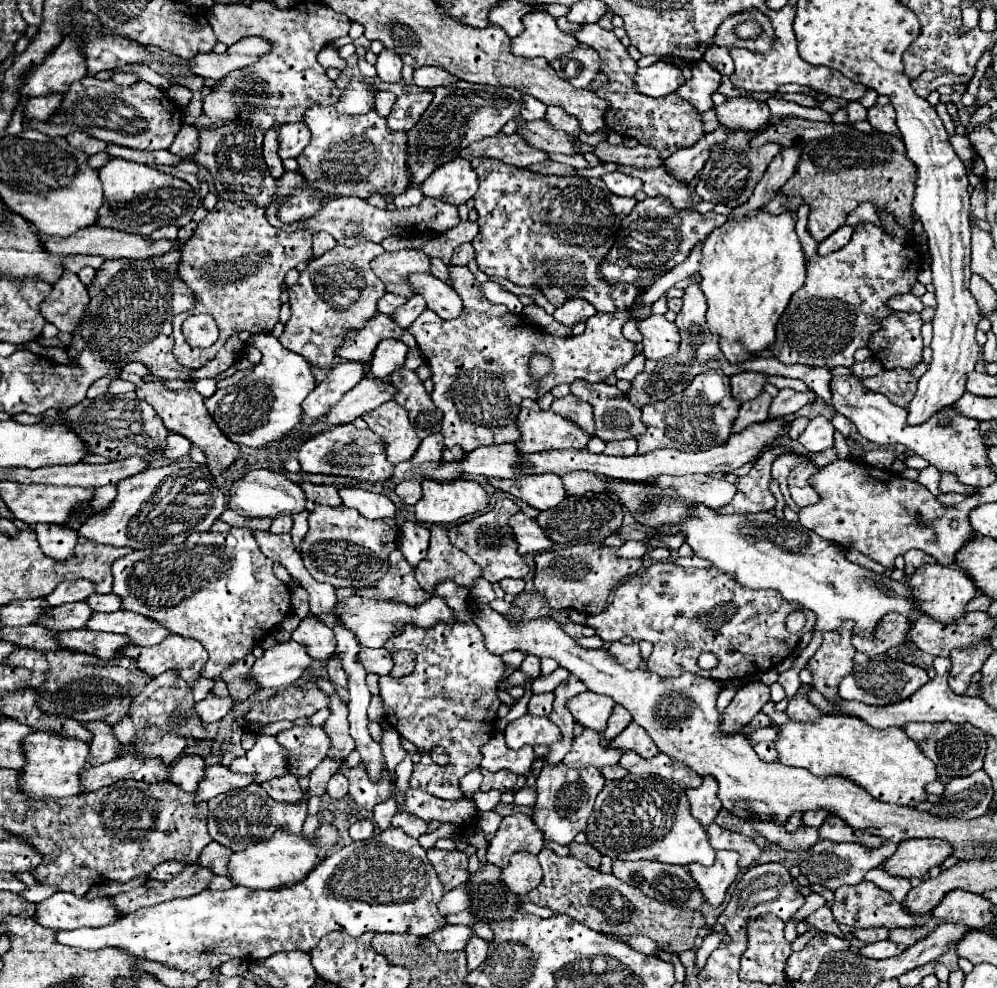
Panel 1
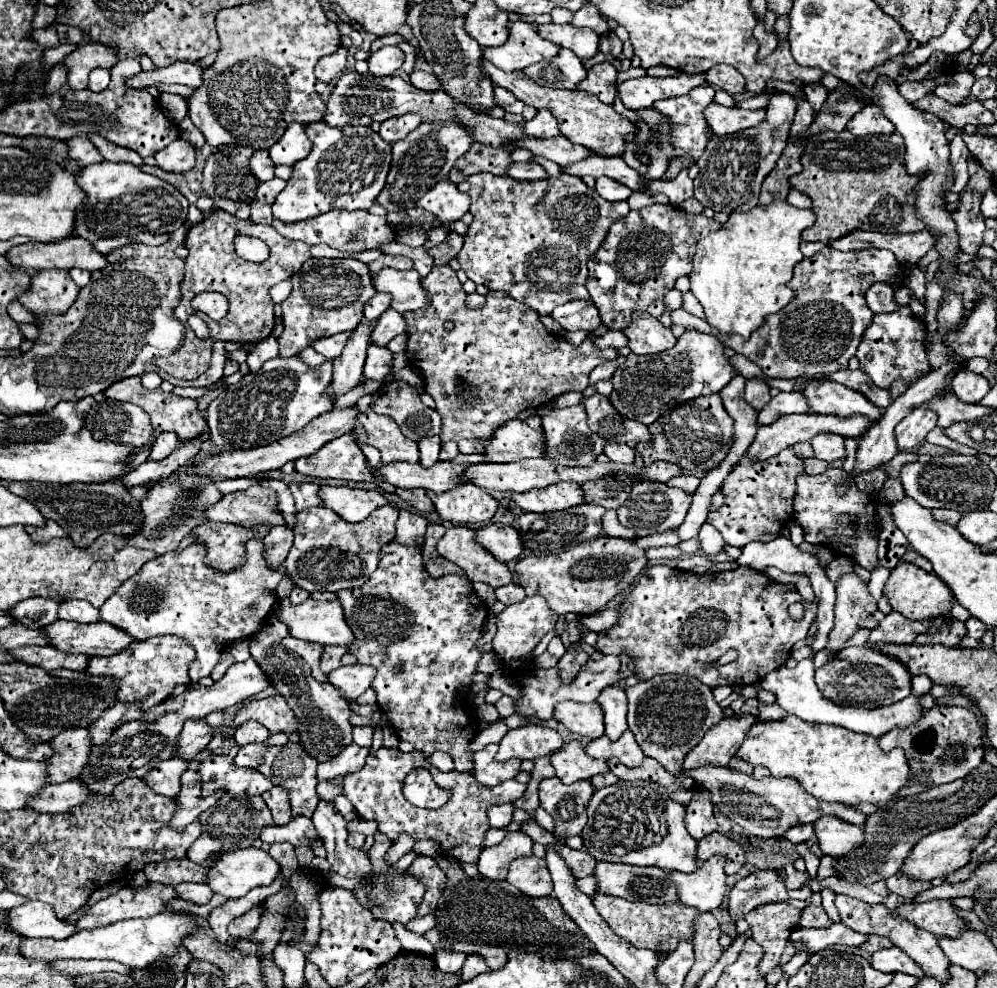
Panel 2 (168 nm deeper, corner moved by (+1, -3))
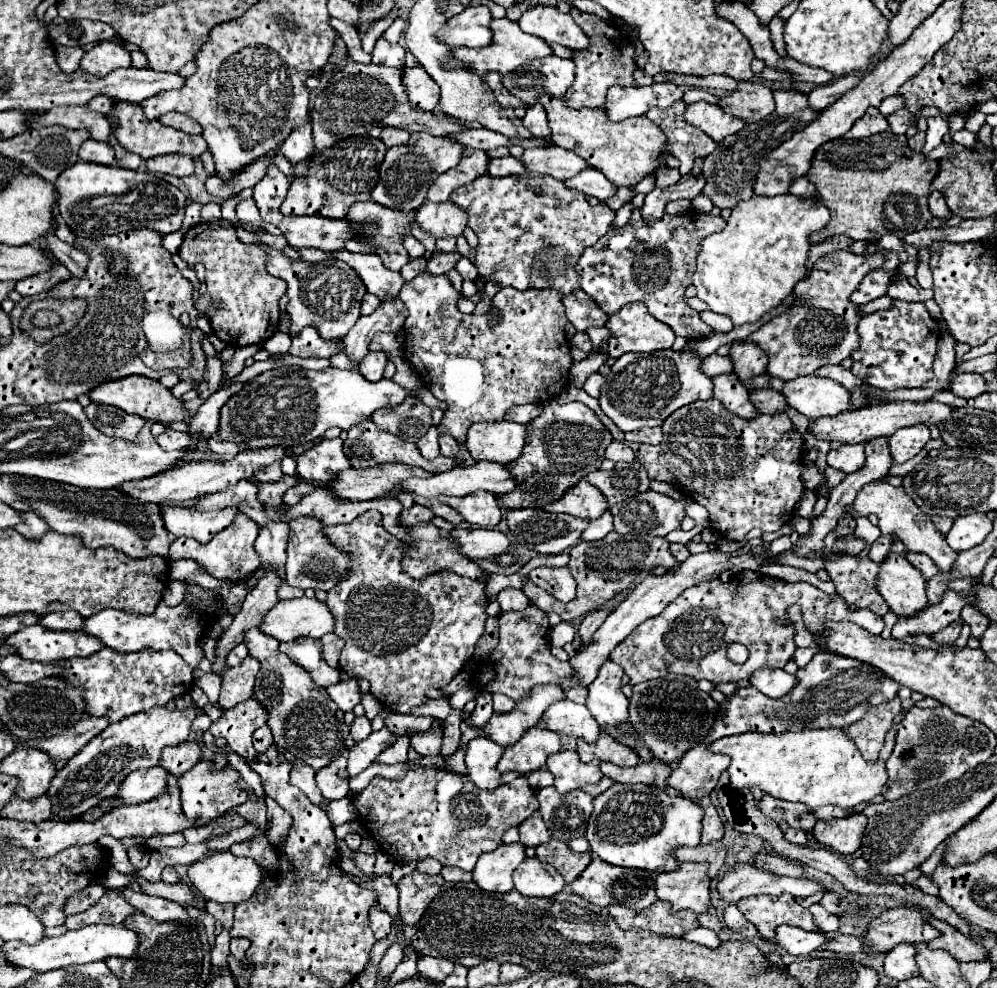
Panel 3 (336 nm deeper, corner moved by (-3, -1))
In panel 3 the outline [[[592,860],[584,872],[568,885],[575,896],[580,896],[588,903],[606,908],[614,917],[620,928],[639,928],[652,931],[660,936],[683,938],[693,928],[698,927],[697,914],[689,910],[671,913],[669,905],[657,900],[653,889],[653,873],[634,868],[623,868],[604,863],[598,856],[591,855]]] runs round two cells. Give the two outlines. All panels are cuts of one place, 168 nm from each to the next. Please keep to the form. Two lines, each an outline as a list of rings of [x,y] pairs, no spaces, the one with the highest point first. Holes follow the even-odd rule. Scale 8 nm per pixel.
[[[591,855],[592,860],[584,872],[568,885],[575,896],[580,896],[588,903],[606,908],[607,906],[624,906],[632,910],[642,910],[657,902],[655,889],[653,889],[653,873],[634,868],[623,868],[604,863],[598,856]]]
[[[661,900],[638,911],[624,906],[607,906],[606,909],[620,928],[639,928],[671,938],[683,938],[699,925],[695,912],[683,910],[671,913],[669,905]]]

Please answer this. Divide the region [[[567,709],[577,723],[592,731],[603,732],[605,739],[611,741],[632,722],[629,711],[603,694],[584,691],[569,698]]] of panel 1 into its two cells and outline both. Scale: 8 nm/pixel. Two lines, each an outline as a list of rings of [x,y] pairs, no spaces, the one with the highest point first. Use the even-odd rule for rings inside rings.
[[[586,690],[569,698],[566,707],[573,715],[575,722],[601,733],[605,731],[614,705],[616,705],[615,701],[608,696]]]
[[[614,705],[612,715],[608,719],[605,731],[602,731],[605,739],[607,741],[615,739],[631,722],[632,718],[629,711],[621,705]]]

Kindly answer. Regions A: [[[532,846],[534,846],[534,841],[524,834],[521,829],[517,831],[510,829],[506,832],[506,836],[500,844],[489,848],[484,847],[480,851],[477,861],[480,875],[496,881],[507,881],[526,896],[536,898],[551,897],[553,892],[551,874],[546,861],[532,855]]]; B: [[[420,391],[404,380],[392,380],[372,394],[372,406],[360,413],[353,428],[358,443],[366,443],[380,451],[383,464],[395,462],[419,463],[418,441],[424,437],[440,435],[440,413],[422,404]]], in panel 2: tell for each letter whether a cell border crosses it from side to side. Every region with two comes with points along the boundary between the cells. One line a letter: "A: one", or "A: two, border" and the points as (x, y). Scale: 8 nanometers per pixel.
A: two, border (531, 855), (516, 857), (507, 868), (505, 880)
B: two, border (370, 407), (377, 413), (391, 417), (396, 425), (416, 443)

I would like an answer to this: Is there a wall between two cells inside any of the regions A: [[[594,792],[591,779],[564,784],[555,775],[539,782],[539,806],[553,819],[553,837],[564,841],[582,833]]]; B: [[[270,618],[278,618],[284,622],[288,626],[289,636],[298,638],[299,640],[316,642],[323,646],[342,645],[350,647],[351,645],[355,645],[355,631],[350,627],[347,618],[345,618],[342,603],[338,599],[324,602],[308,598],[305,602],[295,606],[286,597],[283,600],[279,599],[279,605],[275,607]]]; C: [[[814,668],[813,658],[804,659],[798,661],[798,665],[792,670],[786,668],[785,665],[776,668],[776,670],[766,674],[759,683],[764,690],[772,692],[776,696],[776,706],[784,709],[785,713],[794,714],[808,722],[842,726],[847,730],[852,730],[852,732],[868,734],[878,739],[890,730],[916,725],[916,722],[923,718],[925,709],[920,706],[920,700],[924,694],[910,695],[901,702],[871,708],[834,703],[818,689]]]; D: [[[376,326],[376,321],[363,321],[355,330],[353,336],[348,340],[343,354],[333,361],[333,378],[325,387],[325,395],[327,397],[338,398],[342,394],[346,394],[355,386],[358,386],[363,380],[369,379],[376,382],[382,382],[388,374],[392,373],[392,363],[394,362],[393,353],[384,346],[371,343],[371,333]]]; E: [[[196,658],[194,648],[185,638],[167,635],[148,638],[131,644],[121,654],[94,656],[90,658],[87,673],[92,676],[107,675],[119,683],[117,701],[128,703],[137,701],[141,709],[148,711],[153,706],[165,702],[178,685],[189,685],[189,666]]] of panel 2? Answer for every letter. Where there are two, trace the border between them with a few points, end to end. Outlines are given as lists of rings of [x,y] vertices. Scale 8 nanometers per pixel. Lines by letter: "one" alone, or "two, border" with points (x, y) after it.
A: one
B: one
C: one
D: two, border (370, 342), (366, 348), (366, 357), (362, 371), (365, 377)
E: one

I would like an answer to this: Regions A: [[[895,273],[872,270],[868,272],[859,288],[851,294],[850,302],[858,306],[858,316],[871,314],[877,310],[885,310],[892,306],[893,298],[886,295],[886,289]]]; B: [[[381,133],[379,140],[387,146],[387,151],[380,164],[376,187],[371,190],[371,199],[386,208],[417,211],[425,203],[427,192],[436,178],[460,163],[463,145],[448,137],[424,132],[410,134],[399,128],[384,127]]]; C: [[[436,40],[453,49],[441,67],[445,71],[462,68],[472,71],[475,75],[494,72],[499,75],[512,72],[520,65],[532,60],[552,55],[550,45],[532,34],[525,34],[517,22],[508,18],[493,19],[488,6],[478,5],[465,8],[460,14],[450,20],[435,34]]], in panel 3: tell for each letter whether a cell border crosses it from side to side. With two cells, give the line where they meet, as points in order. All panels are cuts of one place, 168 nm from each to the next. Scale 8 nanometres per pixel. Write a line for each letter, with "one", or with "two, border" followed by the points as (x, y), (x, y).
A: two, border (885, 295), (871, 300), (858, 306)
B: two, border (411, 134), (406, 144), (393, 145), (387, 148)
C: two, border (492, 18), (489, 22), (491, 40), (487, 44), (481, 47), (461, 46), (453, 49)

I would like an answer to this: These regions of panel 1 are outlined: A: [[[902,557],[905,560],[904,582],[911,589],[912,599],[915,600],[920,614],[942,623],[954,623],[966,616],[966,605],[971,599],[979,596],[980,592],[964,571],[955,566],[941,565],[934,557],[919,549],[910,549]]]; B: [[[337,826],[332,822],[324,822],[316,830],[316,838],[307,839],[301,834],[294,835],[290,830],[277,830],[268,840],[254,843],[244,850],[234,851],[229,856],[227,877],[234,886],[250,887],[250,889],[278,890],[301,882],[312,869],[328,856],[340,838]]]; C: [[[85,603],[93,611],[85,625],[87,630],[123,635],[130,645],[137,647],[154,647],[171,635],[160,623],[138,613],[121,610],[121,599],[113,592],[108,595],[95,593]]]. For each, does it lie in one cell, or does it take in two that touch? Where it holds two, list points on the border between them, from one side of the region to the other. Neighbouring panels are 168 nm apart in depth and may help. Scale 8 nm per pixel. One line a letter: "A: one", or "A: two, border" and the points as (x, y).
A: two, border (935, 562), (920, 565), (912, 574), (906, 577)
B: one
C: two, border (120, 610), (106, 612), (93, 612)

